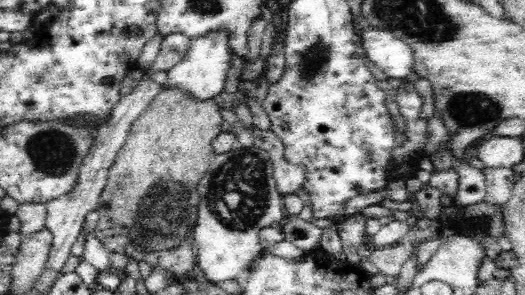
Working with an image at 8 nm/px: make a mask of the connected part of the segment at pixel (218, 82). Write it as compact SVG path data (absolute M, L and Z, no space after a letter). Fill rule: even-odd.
M210 32L203 37L190 39L190 50L184 56L184 60L177 66L167 70L167 81L162 88L170 87L184 91L186 95L192 95L192 99L205 101L214 99L224 91L224 82L228 78L228 70L232 66L233 51L230 47L228 35L225 32Z

